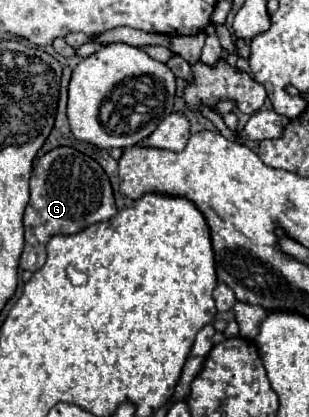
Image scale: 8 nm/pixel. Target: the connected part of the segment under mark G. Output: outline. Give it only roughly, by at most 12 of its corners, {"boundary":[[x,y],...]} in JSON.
{"boundary":[[72,147],[30,177],[20,269],[38,271],[54,235],[118,213],[104,169]]}

